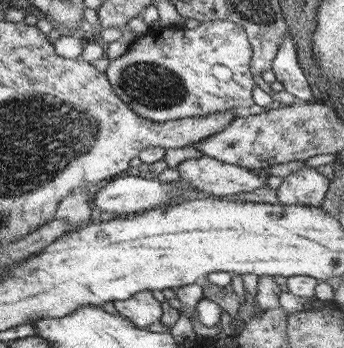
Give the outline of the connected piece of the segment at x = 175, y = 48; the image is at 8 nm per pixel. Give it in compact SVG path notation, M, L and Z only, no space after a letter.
M231 21L201 22L194 29L186 27L164 28L158 35L144 33L134 45L121 55L111 60L105 75L117 97L129 105L139 117L151 119L155 123L180 120L193 116L205 116L213 112L223 112L231 108L246 110L253 101L253 73L249 69L253 51L243 27Z

